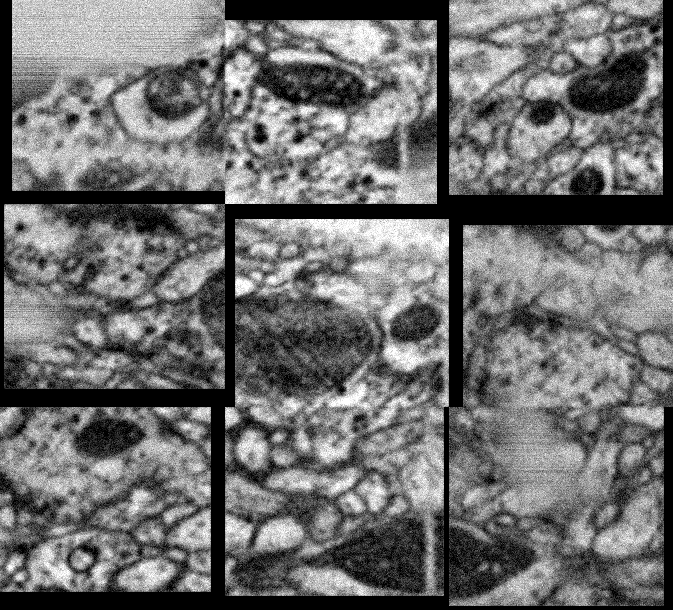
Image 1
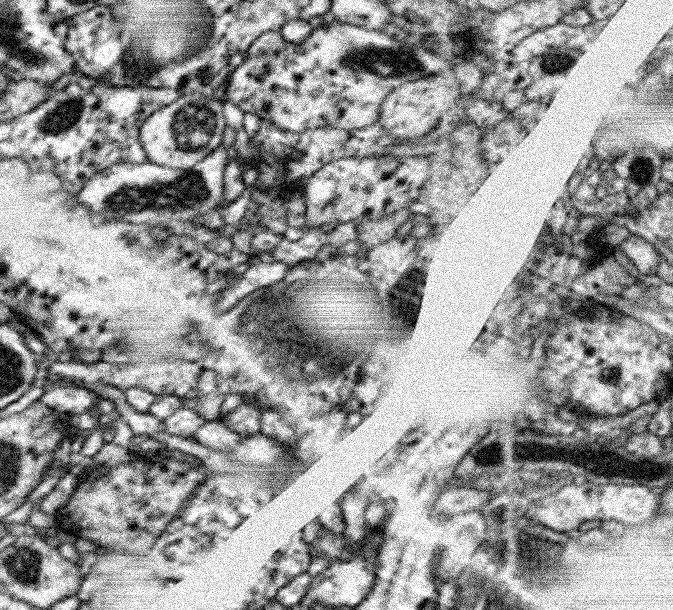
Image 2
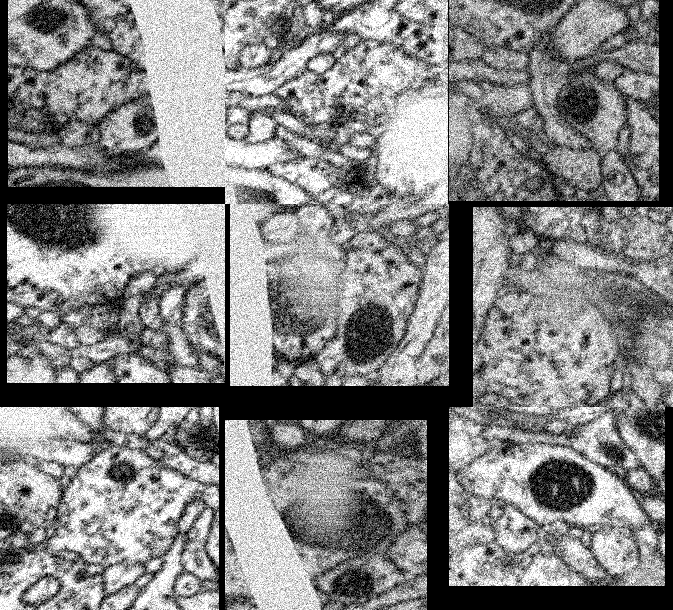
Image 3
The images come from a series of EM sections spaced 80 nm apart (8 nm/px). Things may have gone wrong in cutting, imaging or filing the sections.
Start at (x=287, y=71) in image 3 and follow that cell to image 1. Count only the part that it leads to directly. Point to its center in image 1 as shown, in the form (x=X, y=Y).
(x=43, y=95)

